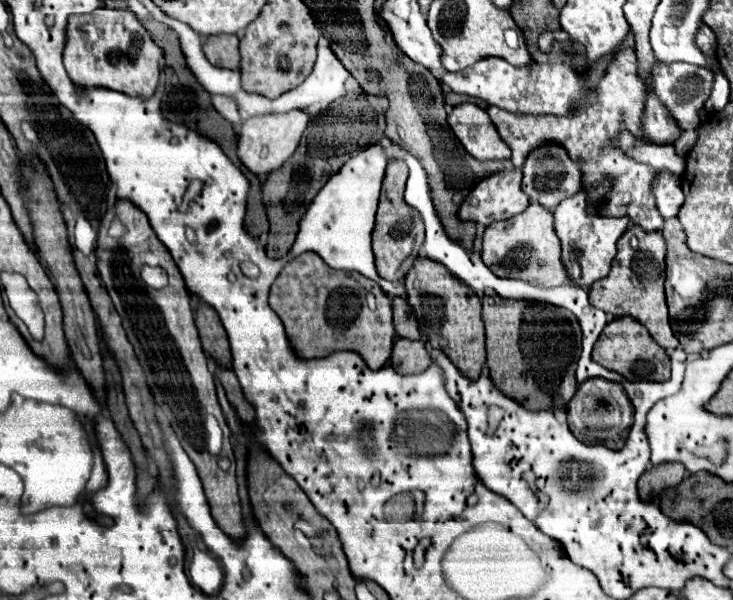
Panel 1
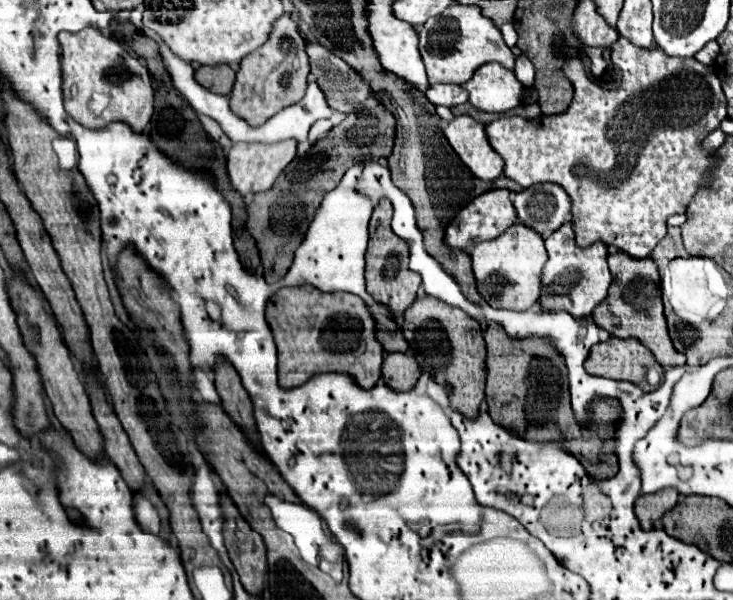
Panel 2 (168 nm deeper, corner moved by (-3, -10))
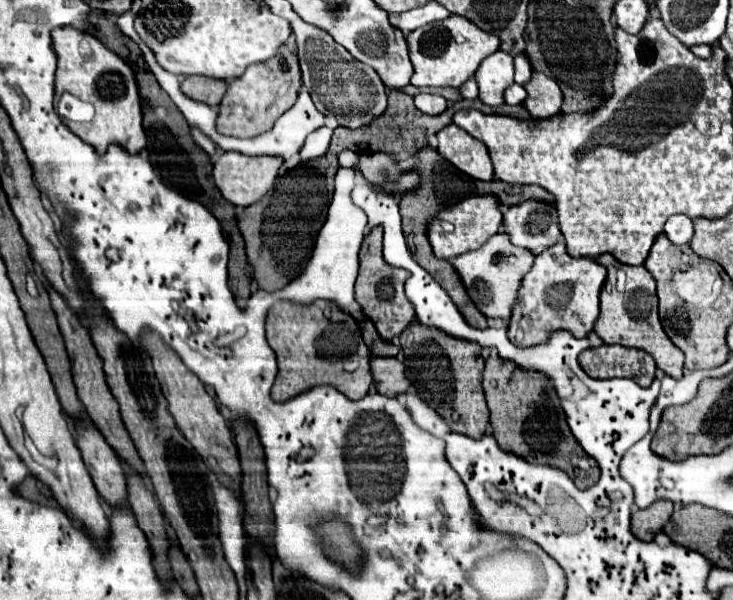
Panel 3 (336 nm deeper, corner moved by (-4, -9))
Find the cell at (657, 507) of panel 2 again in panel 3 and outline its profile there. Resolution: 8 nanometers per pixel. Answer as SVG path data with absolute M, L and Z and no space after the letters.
M656 501L646 509L638 509L632 513L632 533L642 541L652 541L672 517L672 507L672 501Z

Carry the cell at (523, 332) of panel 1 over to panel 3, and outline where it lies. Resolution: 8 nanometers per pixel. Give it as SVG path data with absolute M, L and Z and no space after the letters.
M492 351L484 369L484 393L490 409L490 423L494 429L492 435L504 451L524 457L526 461L546 465L556 465L556 459L576 459L584 455L580 443L566 423L564 409L552 381L548 381L548 377L542 373L520 369L520 365L512 365L512 361L504 361L496 351Z

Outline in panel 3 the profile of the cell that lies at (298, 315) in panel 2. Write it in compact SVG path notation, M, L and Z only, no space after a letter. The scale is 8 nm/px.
M316 299L310 305L294 301L276 301L266 317L266 339L278 357L278 375L272 387L274 401L288 401L290 397L316 387L332 385L348 399L362 399L370 385L370 359L356 319L340 309L340 305Z

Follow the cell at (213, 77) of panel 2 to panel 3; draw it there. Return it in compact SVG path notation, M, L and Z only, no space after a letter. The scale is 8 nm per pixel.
M184 77L182 91L196 101L208 103L212 107L220 105L226 93L226 81L212 81L212 77Z

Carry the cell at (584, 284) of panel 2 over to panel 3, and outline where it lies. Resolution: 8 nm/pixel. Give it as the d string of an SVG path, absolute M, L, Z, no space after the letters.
M558 241L556 245L544 249L544 253L536 255L536 261L530 269L530 273L522 279L520 287L520 299L512 309L510 317L510 331L508 337L514 345L536 345L546 341L546 335L554 329L568 329L572 331L574 337L586 337L592 331L594 321L598 319L598 309L600 309L600 291L606 281L608 271L592 257L572 257L566 251L564 241Z

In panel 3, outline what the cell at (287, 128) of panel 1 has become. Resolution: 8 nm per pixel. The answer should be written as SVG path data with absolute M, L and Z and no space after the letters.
M226 151L226 153L222 153L222 157L214 165L214 181L216 181L218 189L220 189L220 193L232 205L248 207L248 205L260 201L272 189L272 183L278 177L278 171L280 171L282 163L284 163L282 157L268 157L268 155L248 157L244 153Z

